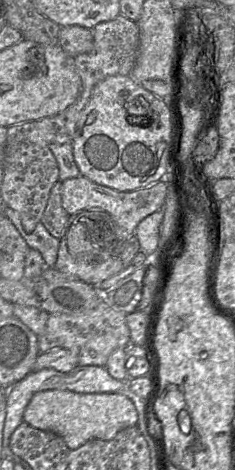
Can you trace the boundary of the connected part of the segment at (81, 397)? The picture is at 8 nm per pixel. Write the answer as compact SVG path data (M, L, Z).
M46 390L37 392L31 398L24 411L23 421L31 427L60 436L70 449L77 449L90 440L110 440L119 431L135 426L138 422L138 412L129 398L118 393L83 394L68 390Z

